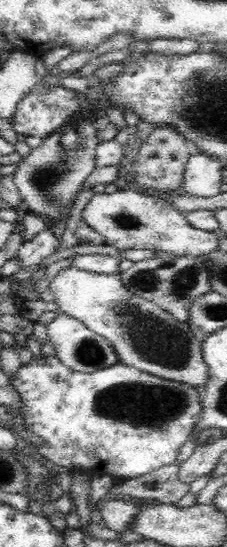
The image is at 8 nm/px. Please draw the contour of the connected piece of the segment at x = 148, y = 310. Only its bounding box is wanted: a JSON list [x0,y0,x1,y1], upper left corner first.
[47,266,207,388]

